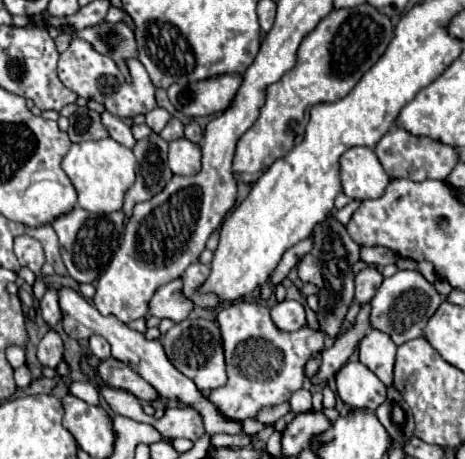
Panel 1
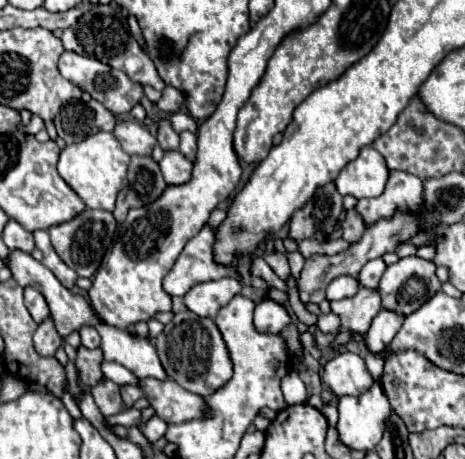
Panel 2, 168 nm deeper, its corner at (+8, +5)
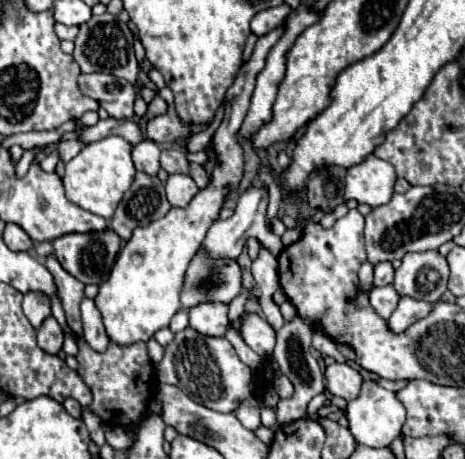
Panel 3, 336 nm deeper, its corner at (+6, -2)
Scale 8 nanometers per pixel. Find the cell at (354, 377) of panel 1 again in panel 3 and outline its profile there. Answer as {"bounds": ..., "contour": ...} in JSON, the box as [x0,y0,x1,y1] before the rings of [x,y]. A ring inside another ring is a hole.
{"bounds":[326,361,364,399],"contour":[[[336,361],[326,367],[326,383],[332,395],[342,397],[342,399],[356,399],[360,395],[364,377],[352,365]]]}

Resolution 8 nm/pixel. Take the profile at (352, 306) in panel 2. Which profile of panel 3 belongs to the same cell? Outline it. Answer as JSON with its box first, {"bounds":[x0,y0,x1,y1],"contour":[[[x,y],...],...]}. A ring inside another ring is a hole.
{"bounds":[370,285,400,319],"contour":[[[386,285],[386,287],[374,287],[370,291],[370,305],[374,307],[374,311],[382,317],[382,319],[388,319],[392,315],[392,311],[396,309],[400,297],[398,293],[394,291],[392,285]]]}

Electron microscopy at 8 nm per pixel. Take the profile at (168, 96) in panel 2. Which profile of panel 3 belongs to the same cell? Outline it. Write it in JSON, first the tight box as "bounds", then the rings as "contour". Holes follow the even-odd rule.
{"bounds":[146,95,168,119],"contour":[[[156,95],[154,101],[148,105],[148,115],[146,115],[146,119],[152,119],[152,117],[156,117],[156,115],[164,115],[166,111],[168,111],[168,103]]]}

